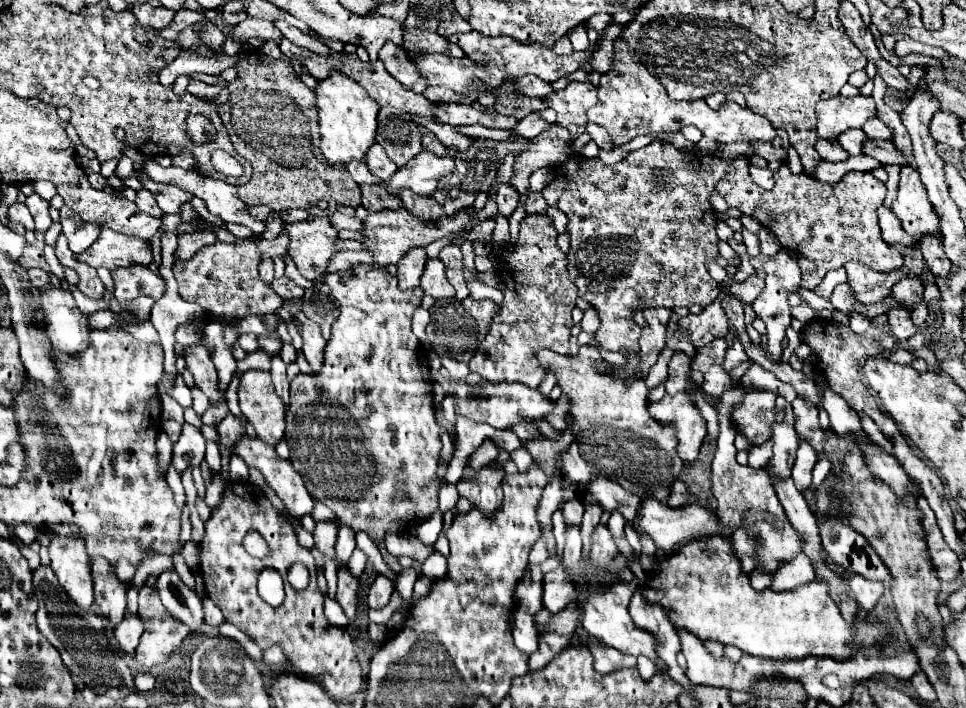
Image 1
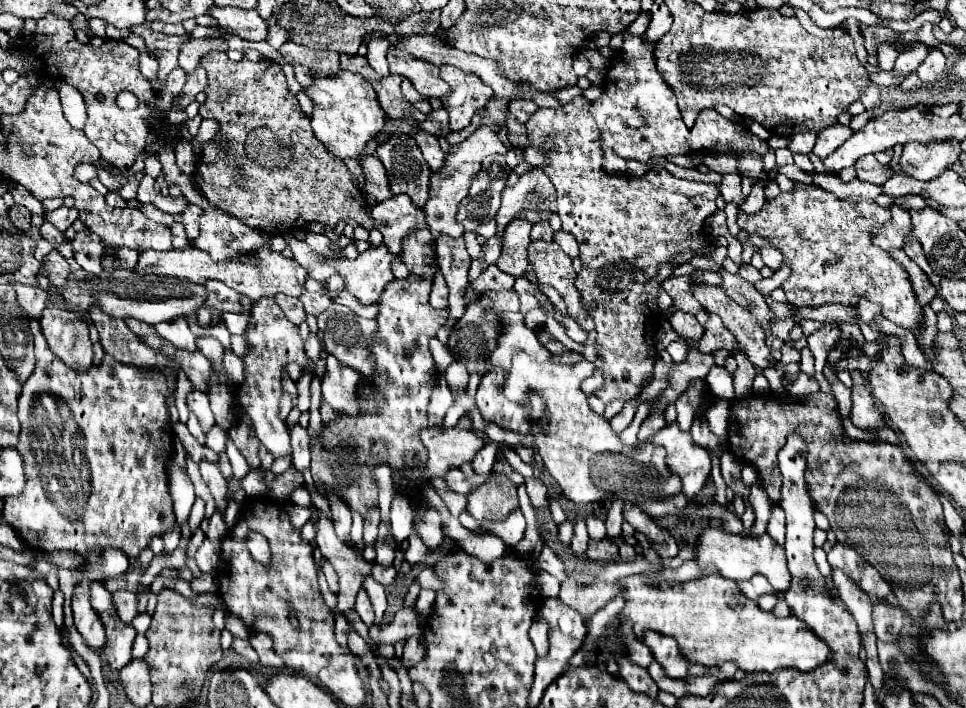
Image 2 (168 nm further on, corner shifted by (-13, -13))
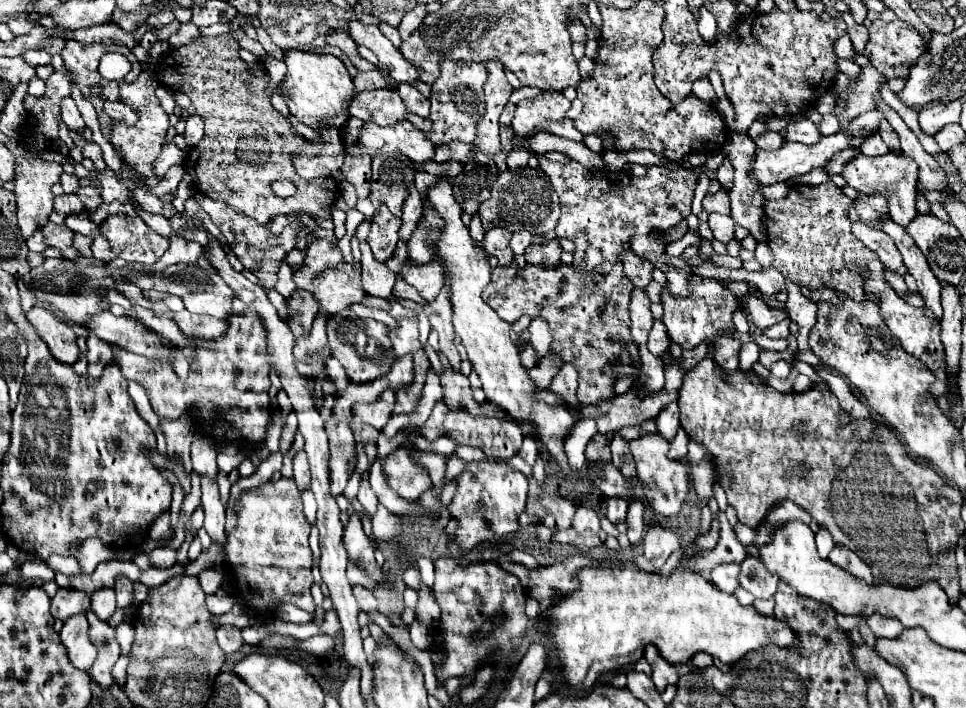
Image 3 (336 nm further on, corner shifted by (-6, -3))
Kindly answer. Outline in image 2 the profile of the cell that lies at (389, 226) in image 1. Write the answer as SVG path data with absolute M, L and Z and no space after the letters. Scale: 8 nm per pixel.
M385 245L371 247L357 259L337 259L337 273L345 281L345 289L357 297L361 305L373 305L379 301L385 285L393 281L391 275L393 255Z

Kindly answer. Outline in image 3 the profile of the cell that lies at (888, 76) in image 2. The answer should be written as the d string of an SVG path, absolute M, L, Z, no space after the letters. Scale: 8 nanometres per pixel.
M838 59L837 67L841 73L848 75L852 79L856 79L862 70L860 66L848 59Z

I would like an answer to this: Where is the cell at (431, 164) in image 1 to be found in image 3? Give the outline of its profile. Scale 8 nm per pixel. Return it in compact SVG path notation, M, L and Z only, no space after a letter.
M380 207L372 219L372 229L368 235L372 253L380 263L392 257L398 243L398 229L400 229L400 219L392 215L388 207Z

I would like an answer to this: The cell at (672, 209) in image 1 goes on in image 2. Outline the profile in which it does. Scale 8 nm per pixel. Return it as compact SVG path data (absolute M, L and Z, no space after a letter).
M575 97L557 109L537 109L525 123L527 137L535 147L535 141L543 141L541 153L547 157L543 171L549 175L557 189L559 217L563 229L571 233L581 247L583 269L575 279L575 287L581 295L583 307L595 321L597 331L597 355L603 357L603 387L595 393L603 403L613 399L629 401L639 395L645 375L653 369L657 351L653 347L653 317L659 315L657 307L657 271L671 257L685 249L703 253L708 240L704 233L705 219L717 211L715 199L719 187L715 183L695 183L687 179L673 177L664 167L656 166L643 177L631 175L609 175L602 169L603 149L599 129L595 129L595 119L589 113L589 101L585 97Z

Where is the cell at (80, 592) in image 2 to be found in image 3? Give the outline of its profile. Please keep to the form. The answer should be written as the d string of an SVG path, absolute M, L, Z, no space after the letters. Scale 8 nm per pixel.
M72 615L64 621L60 639L68 651L68 659L76 669L88 671L92 663L96 661L96 647L92 647L92 641L88 639L88 621L86 615Z

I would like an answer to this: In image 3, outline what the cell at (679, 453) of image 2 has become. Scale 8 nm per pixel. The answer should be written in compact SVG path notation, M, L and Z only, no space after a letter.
M648 433L630 441L638 477L646 485L646 499L650 501L650 507L660 515L676 515L690 491L690 465L686 459L668 459L668 447L670 441L660 433Z

